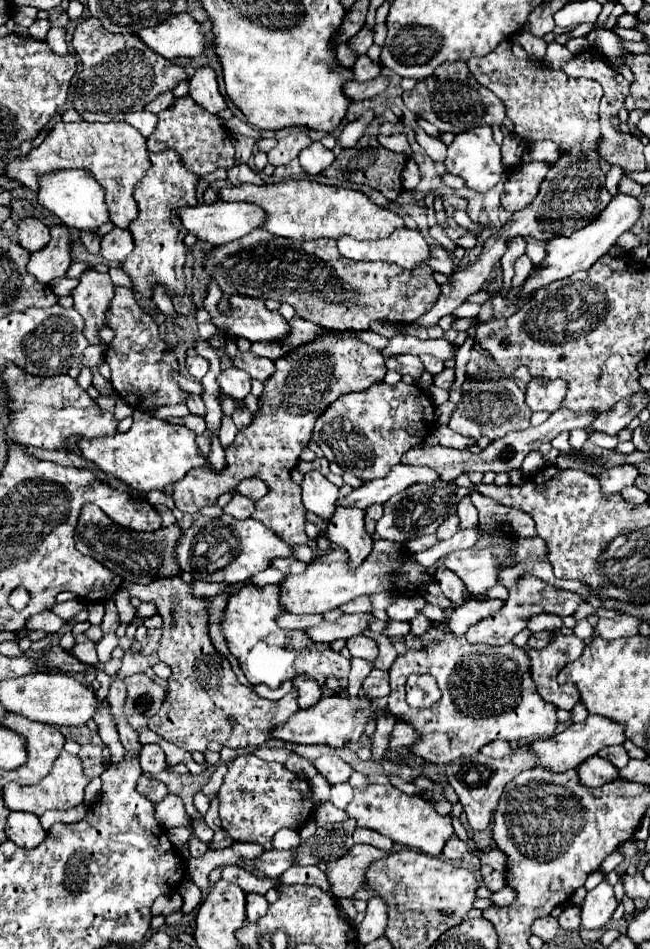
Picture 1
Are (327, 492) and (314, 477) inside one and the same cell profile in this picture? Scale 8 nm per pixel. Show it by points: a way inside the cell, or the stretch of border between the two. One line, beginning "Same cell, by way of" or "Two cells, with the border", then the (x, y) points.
Same cell, by way of (318, 485)

